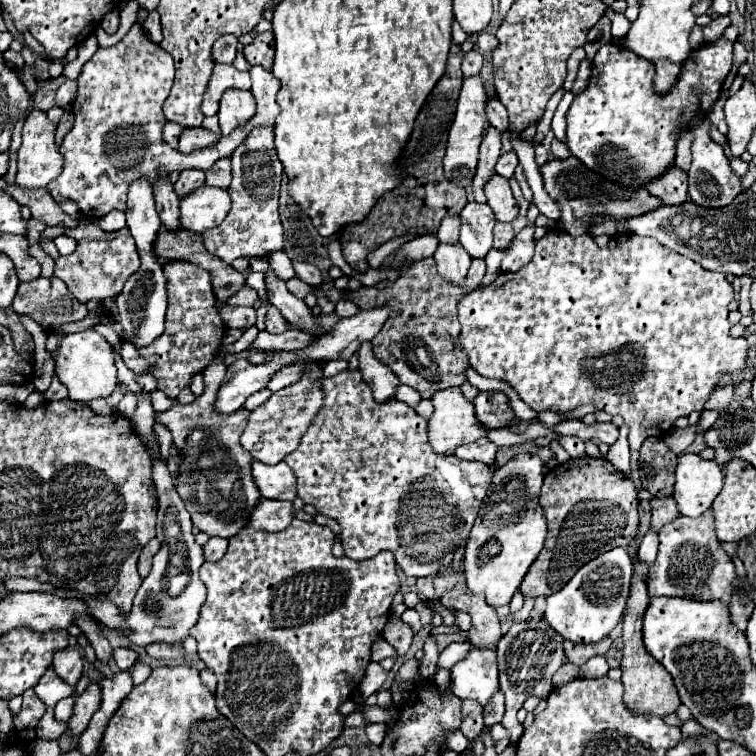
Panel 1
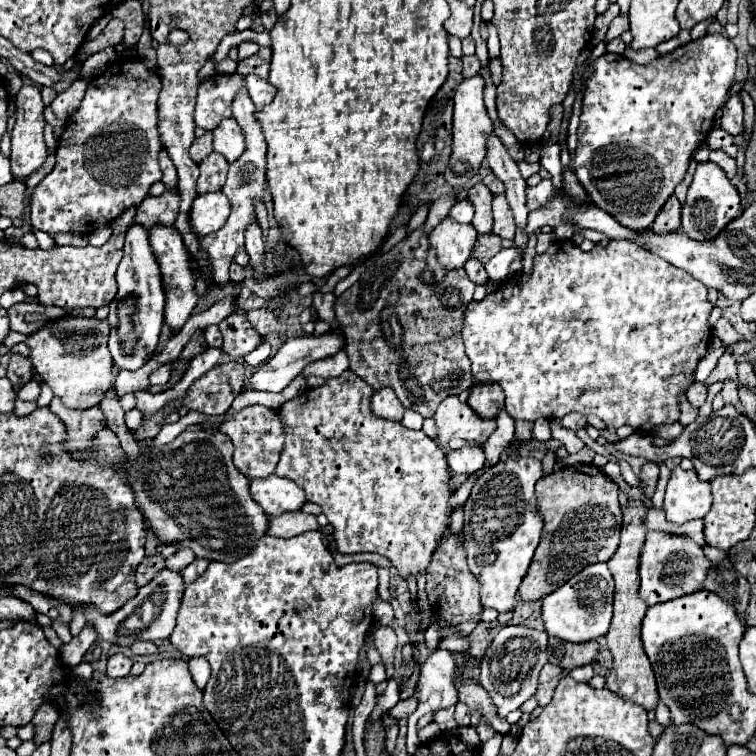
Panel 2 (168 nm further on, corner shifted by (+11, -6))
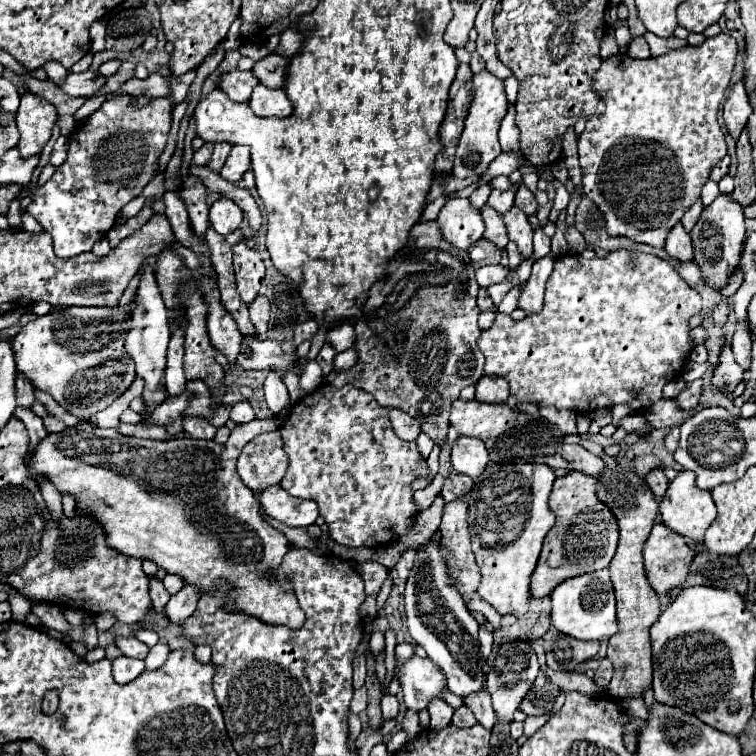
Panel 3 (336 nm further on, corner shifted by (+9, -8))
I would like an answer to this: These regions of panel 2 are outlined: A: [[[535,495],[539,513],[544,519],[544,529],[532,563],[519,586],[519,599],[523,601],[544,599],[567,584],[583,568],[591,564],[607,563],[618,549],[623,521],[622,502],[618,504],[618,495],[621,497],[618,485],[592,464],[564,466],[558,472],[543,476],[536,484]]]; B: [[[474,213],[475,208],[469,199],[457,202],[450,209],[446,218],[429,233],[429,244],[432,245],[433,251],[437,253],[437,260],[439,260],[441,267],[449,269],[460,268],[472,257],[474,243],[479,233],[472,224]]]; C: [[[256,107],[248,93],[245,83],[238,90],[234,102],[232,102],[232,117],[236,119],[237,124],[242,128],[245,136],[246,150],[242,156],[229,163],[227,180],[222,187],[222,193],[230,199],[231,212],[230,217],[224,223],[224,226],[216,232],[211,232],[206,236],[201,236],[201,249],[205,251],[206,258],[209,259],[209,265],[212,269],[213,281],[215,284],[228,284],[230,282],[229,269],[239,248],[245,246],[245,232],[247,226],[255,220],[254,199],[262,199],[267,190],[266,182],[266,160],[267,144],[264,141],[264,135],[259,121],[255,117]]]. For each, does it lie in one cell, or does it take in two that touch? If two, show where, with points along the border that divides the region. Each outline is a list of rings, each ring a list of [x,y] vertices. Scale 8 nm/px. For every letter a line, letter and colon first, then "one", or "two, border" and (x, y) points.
A: one
B: two, border (447, 216), (460, 222), (471, 223)
C: one

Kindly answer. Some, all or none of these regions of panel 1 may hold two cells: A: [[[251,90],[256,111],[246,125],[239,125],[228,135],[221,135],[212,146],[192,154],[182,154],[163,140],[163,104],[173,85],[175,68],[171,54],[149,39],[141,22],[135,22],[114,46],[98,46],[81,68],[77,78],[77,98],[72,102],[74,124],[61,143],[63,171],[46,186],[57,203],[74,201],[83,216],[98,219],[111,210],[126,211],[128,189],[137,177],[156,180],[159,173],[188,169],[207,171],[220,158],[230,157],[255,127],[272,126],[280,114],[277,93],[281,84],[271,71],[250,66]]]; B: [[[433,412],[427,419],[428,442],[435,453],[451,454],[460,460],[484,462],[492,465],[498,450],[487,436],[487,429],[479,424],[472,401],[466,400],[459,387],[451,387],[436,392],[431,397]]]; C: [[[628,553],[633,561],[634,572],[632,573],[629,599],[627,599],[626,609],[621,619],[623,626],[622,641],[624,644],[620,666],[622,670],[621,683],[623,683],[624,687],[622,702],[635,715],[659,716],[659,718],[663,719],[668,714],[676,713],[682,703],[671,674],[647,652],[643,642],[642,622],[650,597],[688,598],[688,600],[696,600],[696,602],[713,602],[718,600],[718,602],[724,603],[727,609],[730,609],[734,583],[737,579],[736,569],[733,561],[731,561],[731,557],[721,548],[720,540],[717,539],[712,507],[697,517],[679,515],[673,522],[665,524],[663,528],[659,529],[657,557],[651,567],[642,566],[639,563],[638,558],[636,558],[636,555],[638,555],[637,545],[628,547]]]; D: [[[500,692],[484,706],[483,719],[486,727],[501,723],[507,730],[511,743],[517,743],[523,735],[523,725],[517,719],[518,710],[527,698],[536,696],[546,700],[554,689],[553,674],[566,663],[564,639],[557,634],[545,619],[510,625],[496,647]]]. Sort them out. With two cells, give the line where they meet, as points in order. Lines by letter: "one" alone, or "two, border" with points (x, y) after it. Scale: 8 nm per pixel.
A: one
B: two, border (484, 436), (474, 441), (461, 443), (452, 452), (453, 454)
C: two, border (648, 567), (645, 586), (650, 596)
D: two, border (500, 692), (503, 695), (504, 701), (501, 722)

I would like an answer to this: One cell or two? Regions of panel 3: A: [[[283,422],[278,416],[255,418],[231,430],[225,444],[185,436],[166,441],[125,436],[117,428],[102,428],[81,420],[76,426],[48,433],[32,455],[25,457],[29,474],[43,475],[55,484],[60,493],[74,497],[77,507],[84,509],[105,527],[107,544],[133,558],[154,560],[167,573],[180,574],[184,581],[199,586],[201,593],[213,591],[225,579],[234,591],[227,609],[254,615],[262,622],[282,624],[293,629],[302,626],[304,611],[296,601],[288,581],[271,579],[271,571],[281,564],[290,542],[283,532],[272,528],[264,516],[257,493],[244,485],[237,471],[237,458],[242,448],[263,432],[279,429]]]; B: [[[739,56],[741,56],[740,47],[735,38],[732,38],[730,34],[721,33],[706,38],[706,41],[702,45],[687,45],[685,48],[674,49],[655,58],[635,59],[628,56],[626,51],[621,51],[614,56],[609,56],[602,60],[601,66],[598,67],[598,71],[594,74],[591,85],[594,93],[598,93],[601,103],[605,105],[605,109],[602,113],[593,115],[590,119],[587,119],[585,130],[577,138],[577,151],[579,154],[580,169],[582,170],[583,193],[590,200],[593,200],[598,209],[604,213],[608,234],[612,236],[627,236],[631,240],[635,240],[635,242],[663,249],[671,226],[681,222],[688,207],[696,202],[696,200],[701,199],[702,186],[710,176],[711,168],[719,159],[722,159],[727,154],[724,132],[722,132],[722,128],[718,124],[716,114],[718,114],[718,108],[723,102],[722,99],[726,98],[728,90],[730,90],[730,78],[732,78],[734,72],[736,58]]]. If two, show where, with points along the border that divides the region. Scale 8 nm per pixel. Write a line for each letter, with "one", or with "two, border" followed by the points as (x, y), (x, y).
A: one
B: one

